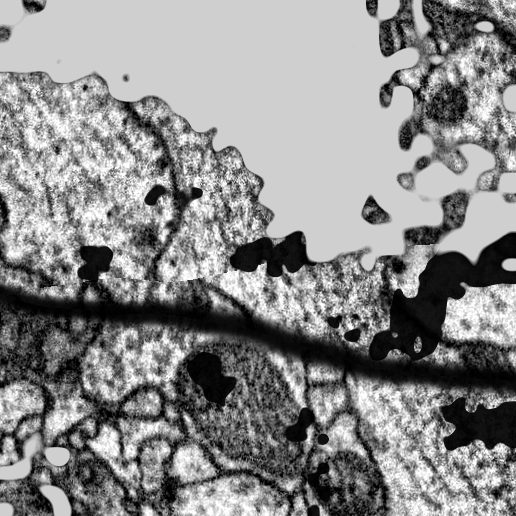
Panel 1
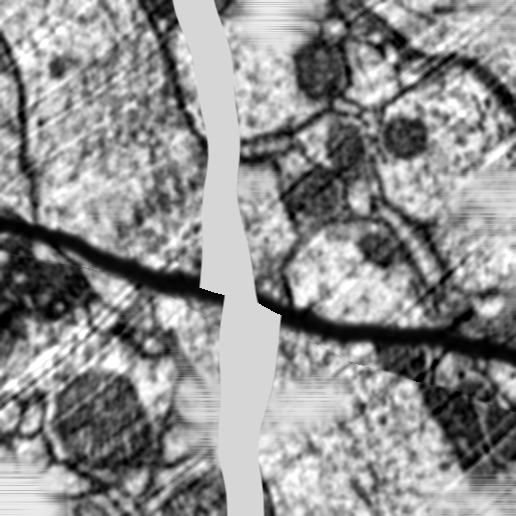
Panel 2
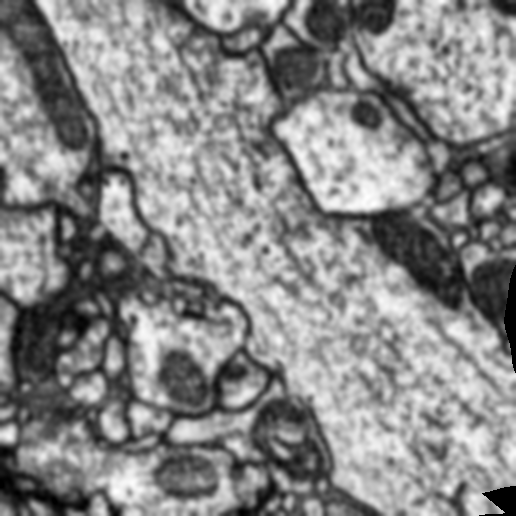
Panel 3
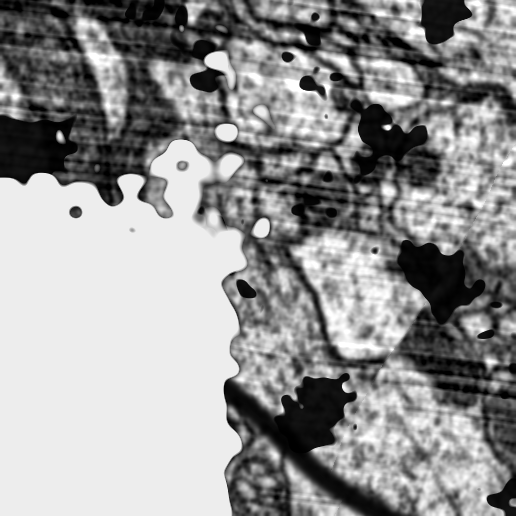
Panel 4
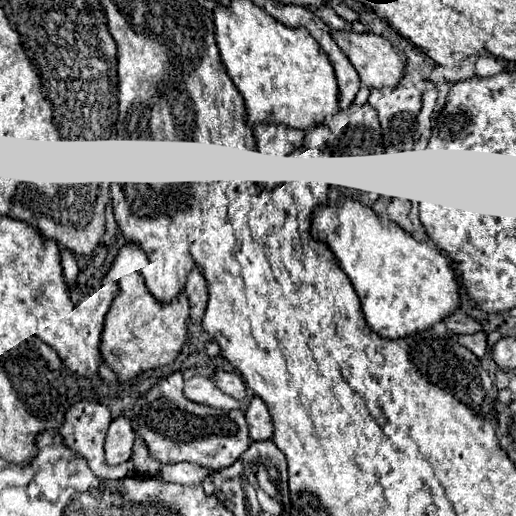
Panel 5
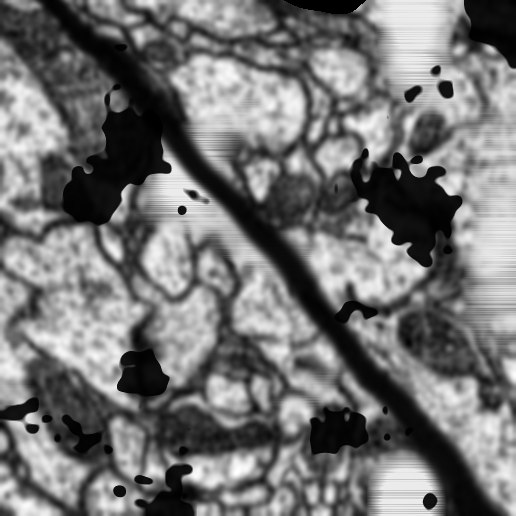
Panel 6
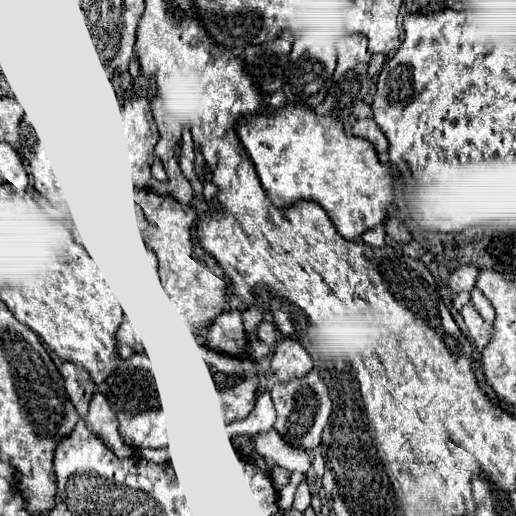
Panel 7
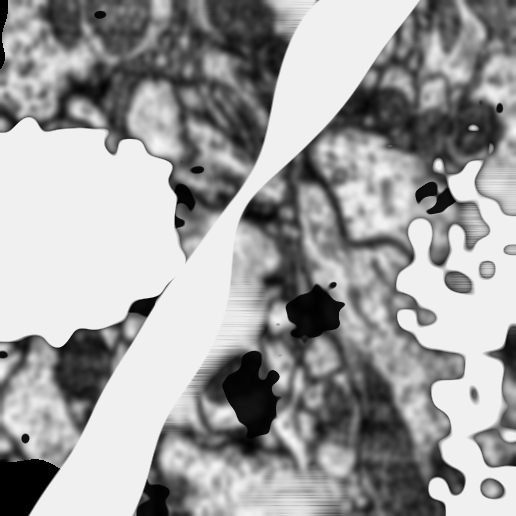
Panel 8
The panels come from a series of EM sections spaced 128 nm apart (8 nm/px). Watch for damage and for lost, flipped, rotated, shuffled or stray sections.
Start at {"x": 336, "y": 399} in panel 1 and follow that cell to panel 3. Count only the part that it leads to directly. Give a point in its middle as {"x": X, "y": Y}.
{"x": 242, "y": 381}

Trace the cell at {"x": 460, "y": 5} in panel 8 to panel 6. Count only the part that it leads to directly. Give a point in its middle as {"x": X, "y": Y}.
{"x": 372, "y": 120}

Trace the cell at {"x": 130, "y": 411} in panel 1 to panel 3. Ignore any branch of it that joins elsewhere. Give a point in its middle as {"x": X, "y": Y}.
{"x": 91, "y": 389}

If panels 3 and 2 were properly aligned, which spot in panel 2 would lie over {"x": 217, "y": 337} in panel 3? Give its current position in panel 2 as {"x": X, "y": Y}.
{"x": 150, "y": 379}

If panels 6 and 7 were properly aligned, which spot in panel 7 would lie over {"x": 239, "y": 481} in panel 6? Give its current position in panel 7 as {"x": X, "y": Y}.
{"x": 231, "y": 424}

